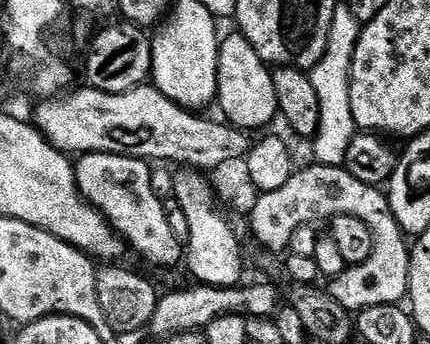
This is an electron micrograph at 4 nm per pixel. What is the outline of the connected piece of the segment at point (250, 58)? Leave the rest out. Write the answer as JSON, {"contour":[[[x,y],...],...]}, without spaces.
{"contour":[[[232,31],[232,34],[228,38],[225,36],[220,43],[216,101],[224,112],[223,120],[229,125],[235,125],[237,129],[260,129],[278,117],[278,99],[274,95],[272,69],[238,31]]]}

